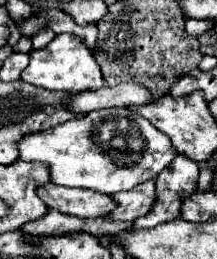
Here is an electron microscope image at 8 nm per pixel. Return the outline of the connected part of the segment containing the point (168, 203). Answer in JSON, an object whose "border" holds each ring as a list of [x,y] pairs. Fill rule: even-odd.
{"border":[[[177,154],[173,162],[157,176],[157,206],[135,222],[133,228],[153,228],[161,222],[169,222],[179,216],[181,202],[197,188],[199,164],[189,162],[183,154]]]}

